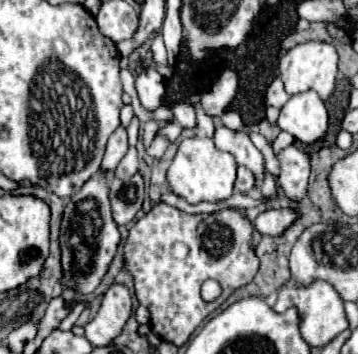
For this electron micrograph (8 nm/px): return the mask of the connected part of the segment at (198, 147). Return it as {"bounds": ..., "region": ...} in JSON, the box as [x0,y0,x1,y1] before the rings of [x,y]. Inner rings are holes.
{"bounds":[167,138,237,202],"region":[[[185,138],[179,144],[179,150],[167,170],[167,182],[171,190],[179,196],[183,196],[187,202],[221,202],[231,198],[233,194],[233,182],[235,182],[235,170],[237,162],[229,152],[221,152],[215,148],[211,138]]]}

